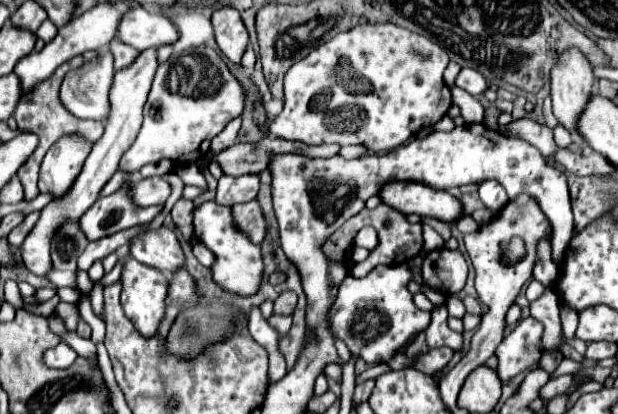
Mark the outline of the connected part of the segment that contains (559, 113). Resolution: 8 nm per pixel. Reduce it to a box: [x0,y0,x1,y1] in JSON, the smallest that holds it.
[551,49,593,139]

